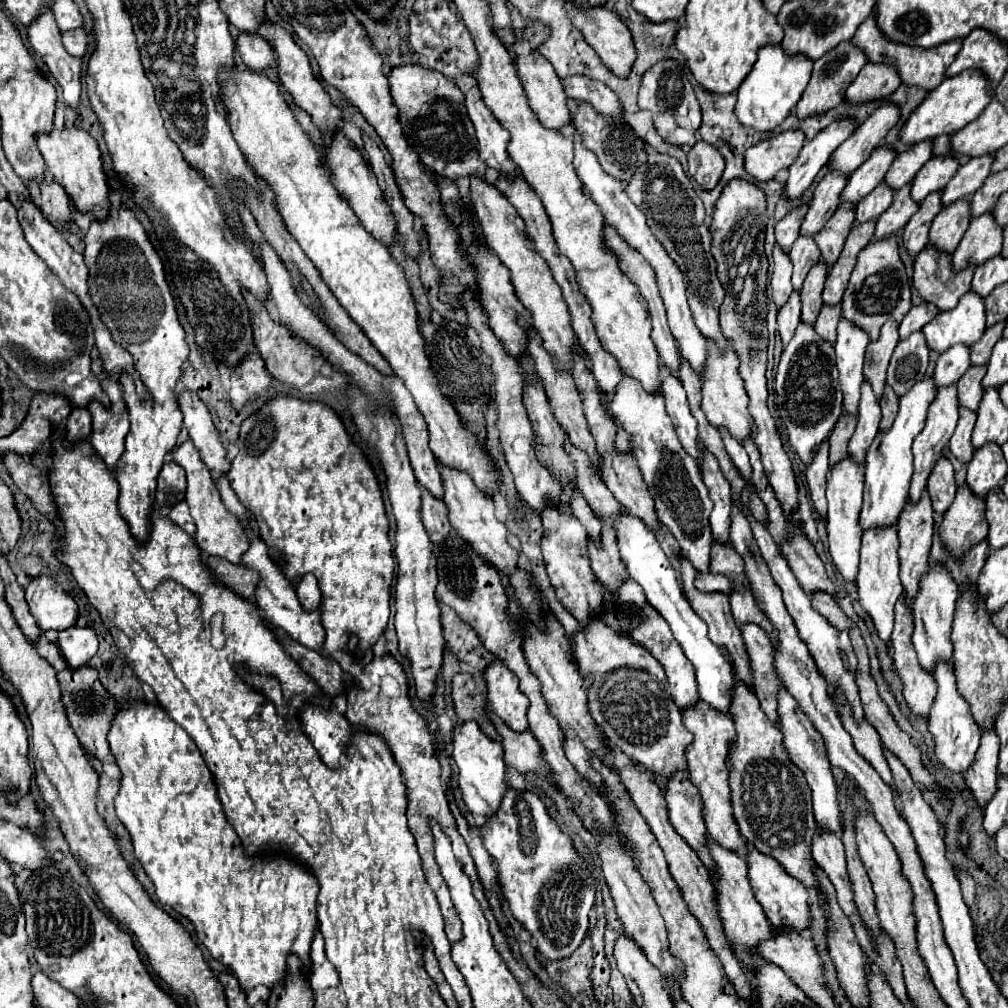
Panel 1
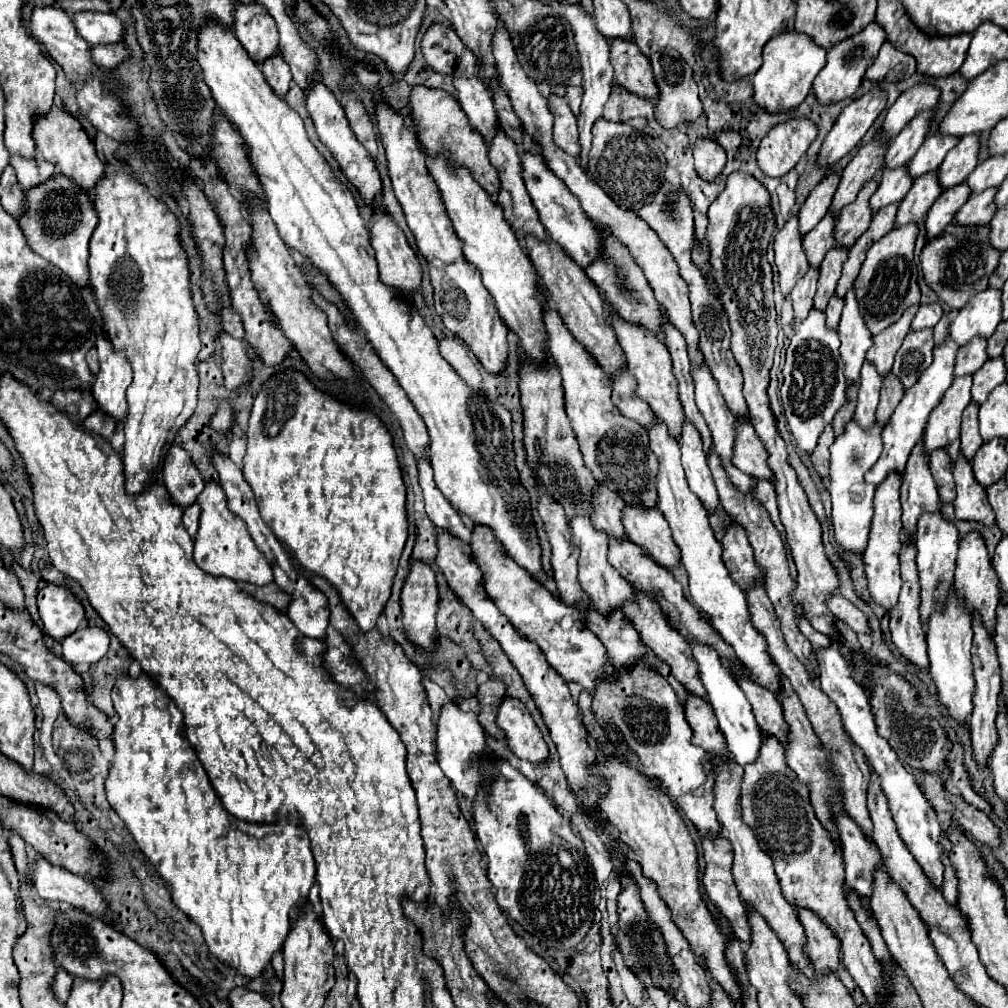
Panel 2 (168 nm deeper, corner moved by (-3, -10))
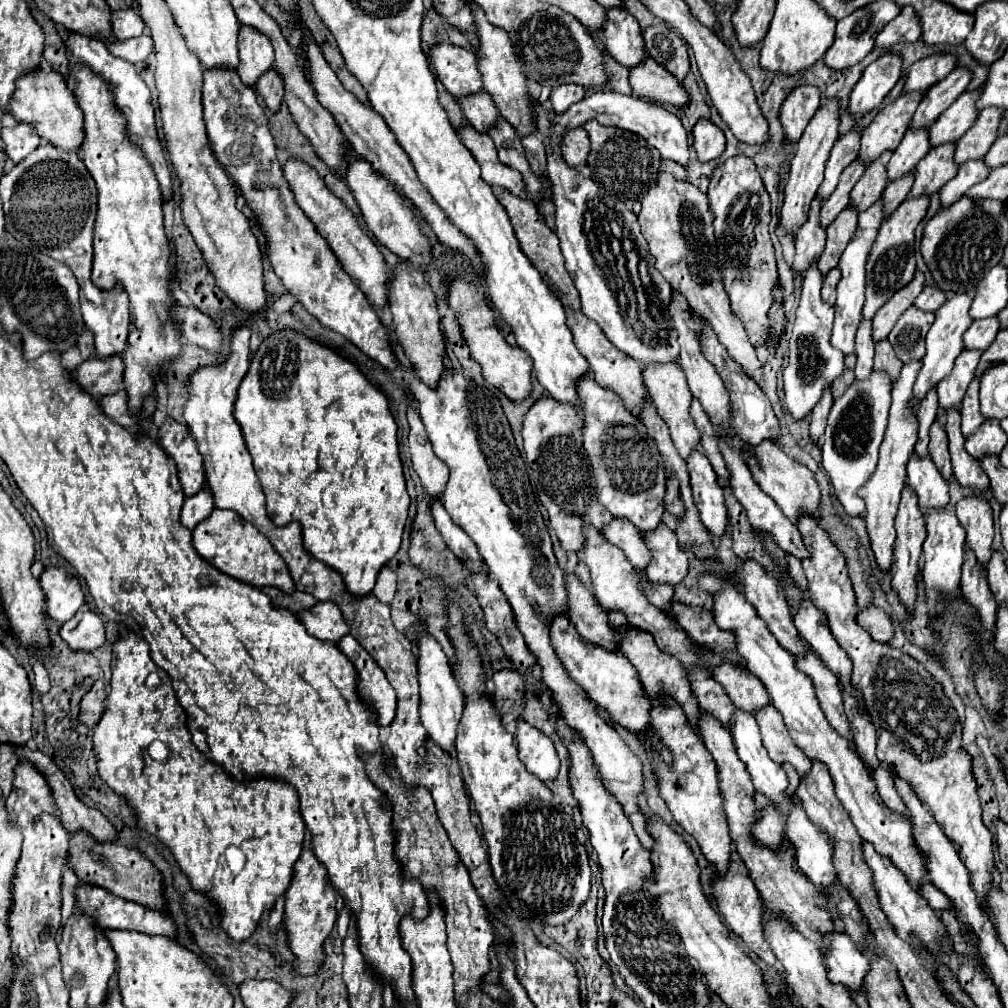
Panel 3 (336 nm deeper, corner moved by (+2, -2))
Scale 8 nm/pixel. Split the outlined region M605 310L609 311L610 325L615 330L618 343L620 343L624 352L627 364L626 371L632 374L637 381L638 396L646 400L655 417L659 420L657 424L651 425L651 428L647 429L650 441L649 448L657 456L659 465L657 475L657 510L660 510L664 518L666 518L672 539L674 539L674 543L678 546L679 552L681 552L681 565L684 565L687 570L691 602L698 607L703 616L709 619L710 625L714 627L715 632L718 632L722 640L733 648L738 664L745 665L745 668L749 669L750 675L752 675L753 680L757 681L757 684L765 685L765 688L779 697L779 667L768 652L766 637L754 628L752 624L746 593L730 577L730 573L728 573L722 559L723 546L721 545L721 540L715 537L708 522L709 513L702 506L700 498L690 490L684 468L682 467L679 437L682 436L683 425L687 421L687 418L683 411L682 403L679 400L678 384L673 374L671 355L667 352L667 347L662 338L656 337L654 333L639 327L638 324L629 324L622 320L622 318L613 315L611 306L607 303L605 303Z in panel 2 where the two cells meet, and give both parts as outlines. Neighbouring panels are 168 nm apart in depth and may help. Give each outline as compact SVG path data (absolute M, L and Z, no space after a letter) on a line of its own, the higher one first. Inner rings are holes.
M605 303L605 310L609 311L609 322L618 339L618 343L624 352L626 371L632 374L637 381L637 393L646 400L655 417L667 426L672 437L679 440L682 436L684 422L687 421L682 403L679 400L678 384L673 374L671 355L662 338L656 337L654 333L648 332L638 324L629 324L613 315L611 306Z
M659 421L647 429L650 451L657 456L659 472L657 475L657 510L662 512L669 525L672 539L681 552L681 565L687 570L691 602L702 615L710 621L715 632L733 648L738 664L745 665L757 684L765 685L779 697L779 667L768 652L766 637L759 632L751 621L746 593L732 580L722 559L723 546L709 524L709 513L700 498L690 490L681 463L679 440L672 437L667 426Z

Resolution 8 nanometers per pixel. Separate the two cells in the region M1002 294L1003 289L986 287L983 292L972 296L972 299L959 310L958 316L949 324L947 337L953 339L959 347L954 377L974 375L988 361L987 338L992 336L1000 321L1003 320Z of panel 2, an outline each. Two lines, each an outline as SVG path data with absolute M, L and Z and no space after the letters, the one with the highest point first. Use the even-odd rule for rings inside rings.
M986 287L959 310L958 316L947 328L948 336L958 347L965 346L974 336L992 336L1003 320L1003 289Z
M974 336L965 346L959 347L955 361L954 377L974 375L988 361L988 340L985 336Z

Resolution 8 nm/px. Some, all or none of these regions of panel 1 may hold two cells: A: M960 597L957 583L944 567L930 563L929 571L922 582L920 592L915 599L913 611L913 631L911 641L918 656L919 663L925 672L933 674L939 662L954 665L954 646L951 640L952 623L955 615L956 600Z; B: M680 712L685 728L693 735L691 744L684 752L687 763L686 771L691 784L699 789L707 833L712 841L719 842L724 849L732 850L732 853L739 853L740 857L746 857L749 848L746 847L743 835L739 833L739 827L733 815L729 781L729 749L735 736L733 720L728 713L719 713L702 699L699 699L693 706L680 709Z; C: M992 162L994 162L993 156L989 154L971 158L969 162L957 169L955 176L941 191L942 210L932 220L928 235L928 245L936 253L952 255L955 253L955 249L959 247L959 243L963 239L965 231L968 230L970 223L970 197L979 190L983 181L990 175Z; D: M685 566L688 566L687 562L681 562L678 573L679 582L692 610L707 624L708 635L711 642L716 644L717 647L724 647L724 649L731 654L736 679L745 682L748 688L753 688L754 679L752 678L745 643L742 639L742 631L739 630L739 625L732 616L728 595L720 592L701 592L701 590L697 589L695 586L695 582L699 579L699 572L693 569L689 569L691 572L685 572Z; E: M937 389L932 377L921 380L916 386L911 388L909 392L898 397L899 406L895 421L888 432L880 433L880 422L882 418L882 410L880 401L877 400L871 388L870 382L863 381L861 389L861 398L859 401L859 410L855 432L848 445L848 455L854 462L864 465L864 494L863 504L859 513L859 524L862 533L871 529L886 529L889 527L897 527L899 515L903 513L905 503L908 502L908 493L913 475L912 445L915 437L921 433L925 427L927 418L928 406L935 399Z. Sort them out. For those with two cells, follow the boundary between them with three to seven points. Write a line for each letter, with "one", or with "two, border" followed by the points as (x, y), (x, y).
A: one
B: one
C: two, border (969, 199), (961, 198), (942, 207)
D: one
E: two, border (879, 433), (866, 449), (864, 464)

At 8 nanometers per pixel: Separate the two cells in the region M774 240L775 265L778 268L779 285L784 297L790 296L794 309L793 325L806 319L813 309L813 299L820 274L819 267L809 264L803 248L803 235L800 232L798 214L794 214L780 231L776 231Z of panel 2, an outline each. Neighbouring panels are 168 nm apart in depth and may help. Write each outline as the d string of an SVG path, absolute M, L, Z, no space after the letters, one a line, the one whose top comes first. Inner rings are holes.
M794 214L774 240L775 265L778 268L779 285L784 297L794 289L795 282L808 271L809 264L803 248L803 235L800 232L798 214Z
M810 266L802 278L795 282L794 289L789 292L794 307L794 326L806 319L810 310L813 309L813 299L817 289L819 274L819 267Z

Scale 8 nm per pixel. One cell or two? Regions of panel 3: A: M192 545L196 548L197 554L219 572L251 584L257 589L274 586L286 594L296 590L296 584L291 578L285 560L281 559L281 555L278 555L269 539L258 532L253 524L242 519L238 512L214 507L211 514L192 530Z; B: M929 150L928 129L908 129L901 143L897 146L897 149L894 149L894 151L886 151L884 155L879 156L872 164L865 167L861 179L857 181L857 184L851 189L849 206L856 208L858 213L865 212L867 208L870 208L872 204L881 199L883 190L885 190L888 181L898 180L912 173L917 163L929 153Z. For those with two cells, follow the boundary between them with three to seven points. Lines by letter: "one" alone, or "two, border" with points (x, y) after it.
A: one
B: two, border (892, 151), (885, 166), (885, 174), (888, 180)

